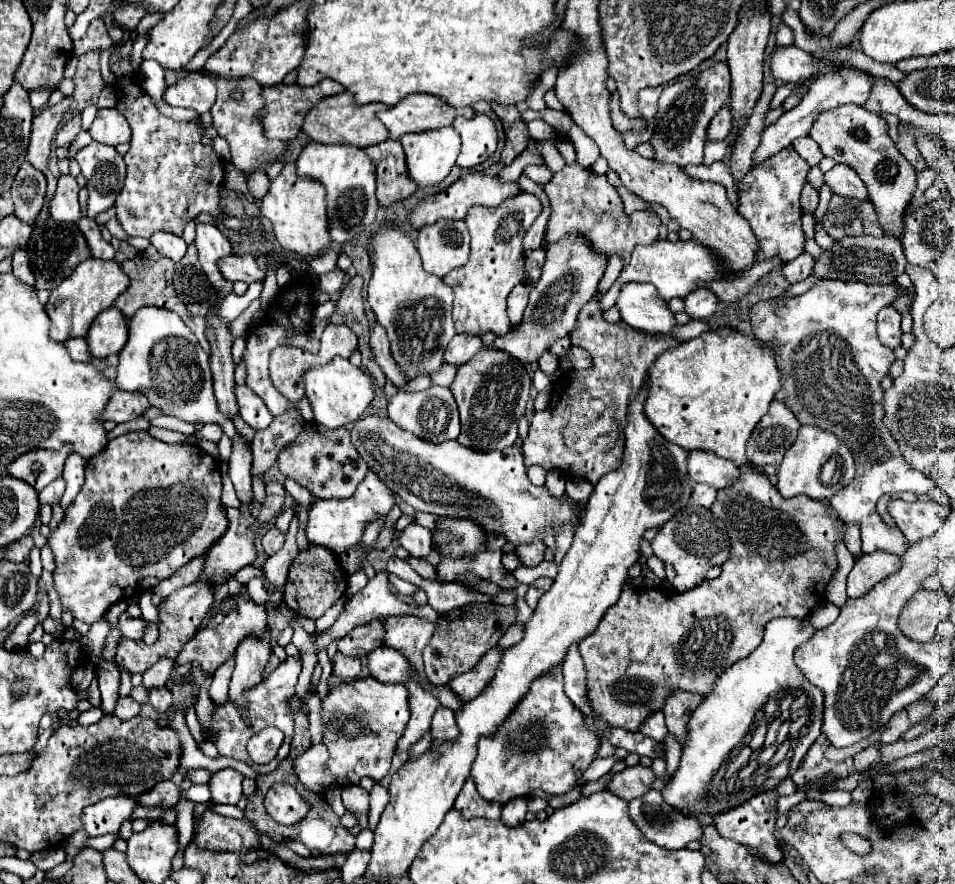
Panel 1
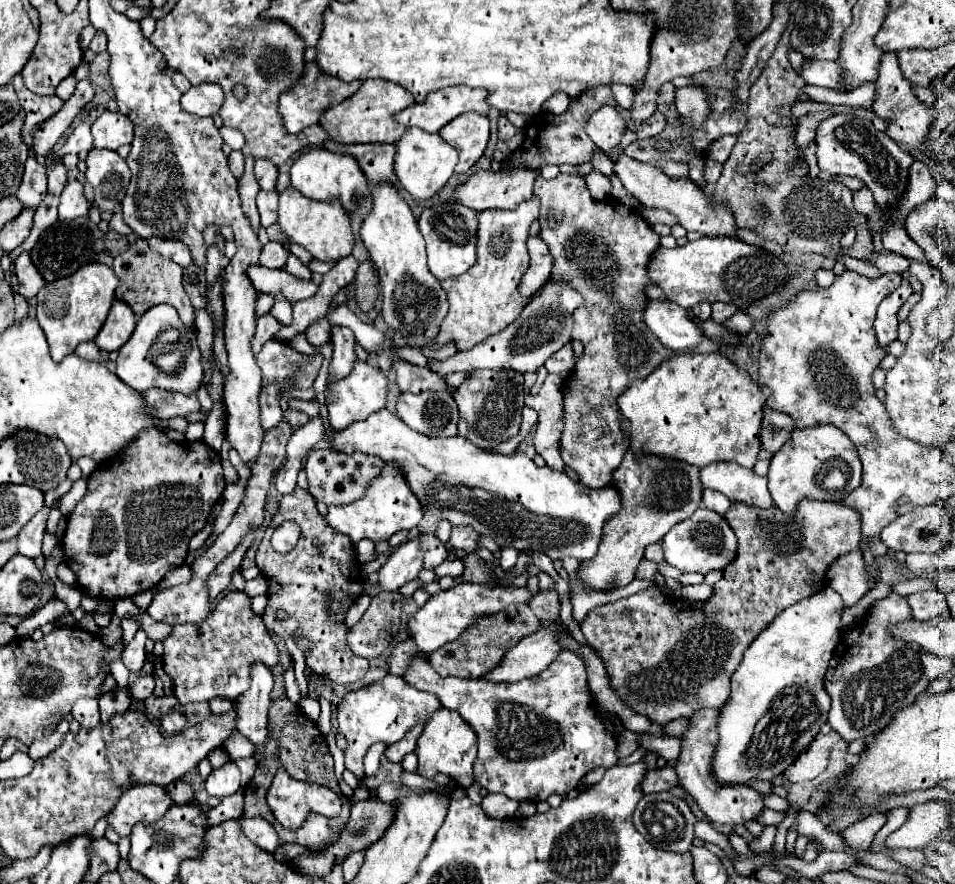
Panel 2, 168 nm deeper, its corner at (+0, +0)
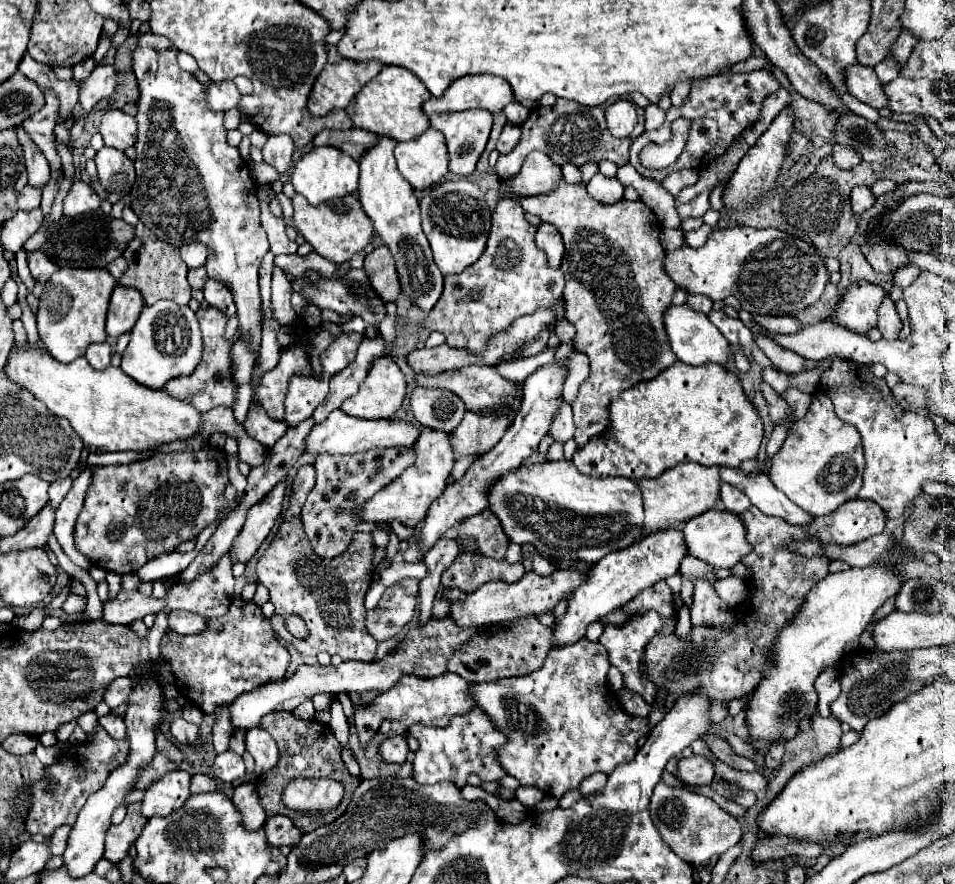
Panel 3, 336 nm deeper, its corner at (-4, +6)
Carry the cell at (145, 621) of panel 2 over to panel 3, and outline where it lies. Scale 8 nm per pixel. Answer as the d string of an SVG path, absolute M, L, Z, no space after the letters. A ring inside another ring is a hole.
M170 611L168 613L168 627L180 635L194 635L206 627L206 617L186 613L186 611Z

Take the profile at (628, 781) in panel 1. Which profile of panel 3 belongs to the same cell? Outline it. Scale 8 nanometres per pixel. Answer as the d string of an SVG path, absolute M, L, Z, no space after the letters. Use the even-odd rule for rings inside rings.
M690 755L678 761L676 779L684 785L708 785L714 779L714 767L706 757Z

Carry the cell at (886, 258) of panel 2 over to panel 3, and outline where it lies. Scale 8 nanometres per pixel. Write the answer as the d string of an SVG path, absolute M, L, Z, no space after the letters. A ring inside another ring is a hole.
M910 263L910 265L898 267L898 271L894 273L894 281L896 281L898 285L902 285L902 287L908 287L918 275L920 275L920 269Z

